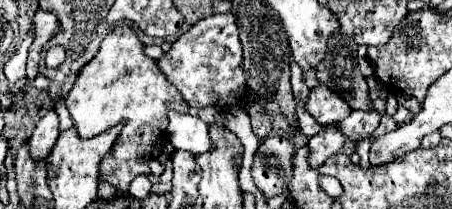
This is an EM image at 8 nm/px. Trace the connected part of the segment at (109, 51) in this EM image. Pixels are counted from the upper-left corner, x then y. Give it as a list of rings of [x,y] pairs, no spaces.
[[[125,24],[115,26],[105,36],[99,54],[79,70],[79,78],[65,102],[81,138],[93,138],[121,120],[127,122],[119,134],[119,142],[115,142],[115,148],[101,162],[101,180],[109,180],[117,190],[127,190],[137,174],[149,174],[147,162],[153,158],[155,140],[165,138],[167,112],[187,112],[181,94],[163,76],[157,60],[145,54],[135,30]]]

